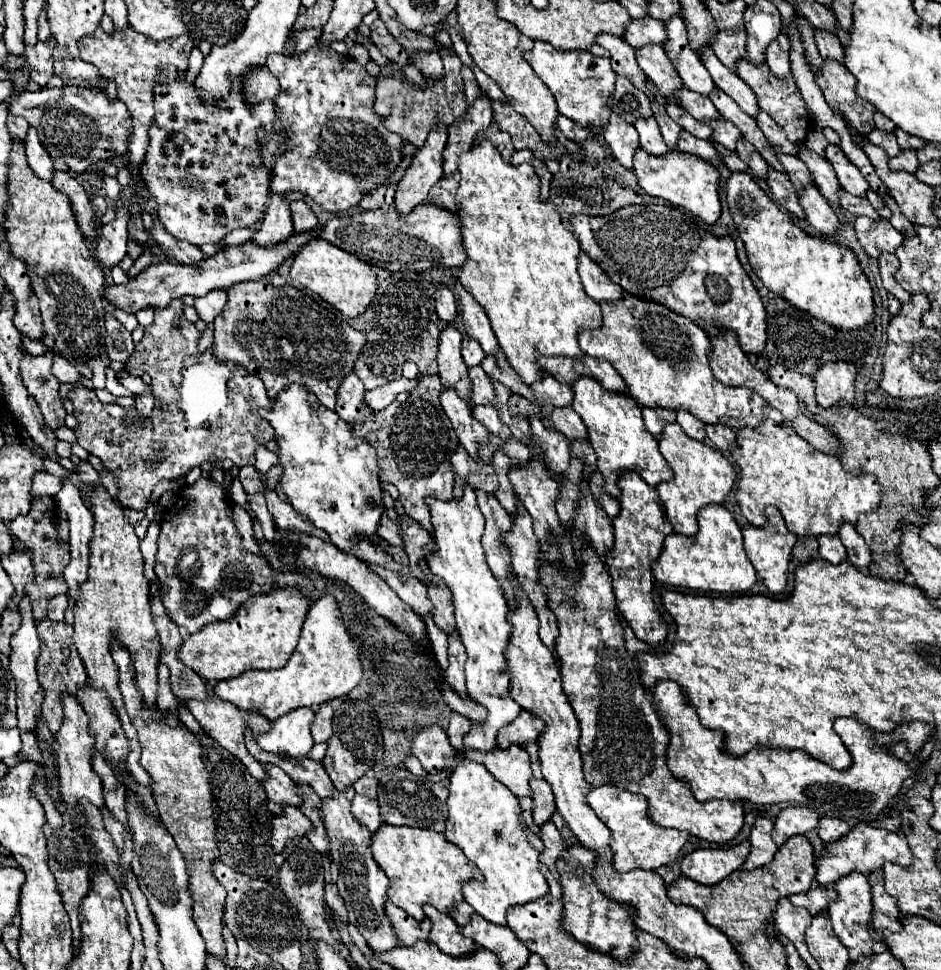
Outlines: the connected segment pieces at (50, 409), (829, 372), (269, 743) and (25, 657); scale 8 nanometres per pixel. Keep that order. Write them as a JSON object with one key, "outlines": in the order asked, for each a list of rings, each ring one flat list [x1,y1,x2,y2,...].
{"outlines":[[[44,353,40,357,26,355,24,361,20,361,20,377,24,379,30,397,38,403,44,415,44,425,52,431,60,429,64,425,66,411,58,393,60,381,52,375,52,353]],[[836,361,820,365,812,375,816,383,816,401,822,407,832,407,836,403,854,403,854,379,856,367,846,361]],[[294,709,292,713,286,713,284,717,272,721,270,731,260,733,256,737,256,743,264,751,288,755,290,759,300,761,314,745,310,735,312,721,314,721,312,709]],[[28,595,20,601,18,609,20,609,22,623,20,623,18,633,14,633,12,641,10,641,10,647,12,647,12,653,10,653,10,671,12,671,12,677,16,681,18,729,20,731,32,731,34,725,36,725,36,715,38,715,40,705,42,705,42,697,44,697,44,691,42,691,42,687,38,683,38,677,36,677,36,659,38,659,38,653,40,653,40,639,36,635,36,625,34,625,34,615,32,615,32,609,30,609]]]}

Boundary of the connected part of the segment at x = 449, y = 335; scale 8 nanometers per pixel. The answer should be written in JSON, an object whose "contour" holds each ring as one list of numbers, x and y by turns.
{"contour":[[446,325,440,331,440,345,438,345,438,375,442,379,444,387,456,389,456,393,470,401,470,379,468,379,468,367,464,365,464,359,460,355,460,343,462,335,454,325]]}

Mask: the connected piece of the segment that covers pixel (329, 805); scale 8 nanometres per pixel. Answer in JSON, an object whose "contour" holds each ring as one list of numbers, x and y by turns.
{"contour":[[348,787,344,793,336,791,336,793,332,793,332,797,324,797,320,803,320,817,322,817,328,837,330,837,330,845,328,845,330,857,338,865,338,871,340,871,336,885,338,885,340,895,344,897,344,903,348,909,348,919,350,919,350,923,354,923,360,929,360,933,364,935,364,939,368,941,368,945,374,951,384,951,384,949,392,949,398,945,396,933,392,931,388,917,384,913,384,901,388,899,388,895,386,895,388,877,372,859,370,831,364,829,364,825,360,825,354,819,354,815,350,813,352,797,354,797,352,787]]}

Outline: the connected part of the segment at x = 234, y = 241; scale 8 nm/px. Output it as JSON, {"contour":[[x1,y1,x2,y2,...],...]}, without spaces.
{"contour":[[251,228,236,229,226,235,226,237,221,240,219,245,240,245,246,241,250,241,252,239,252,234,254,233,255,231,253,232,253,229]]}

